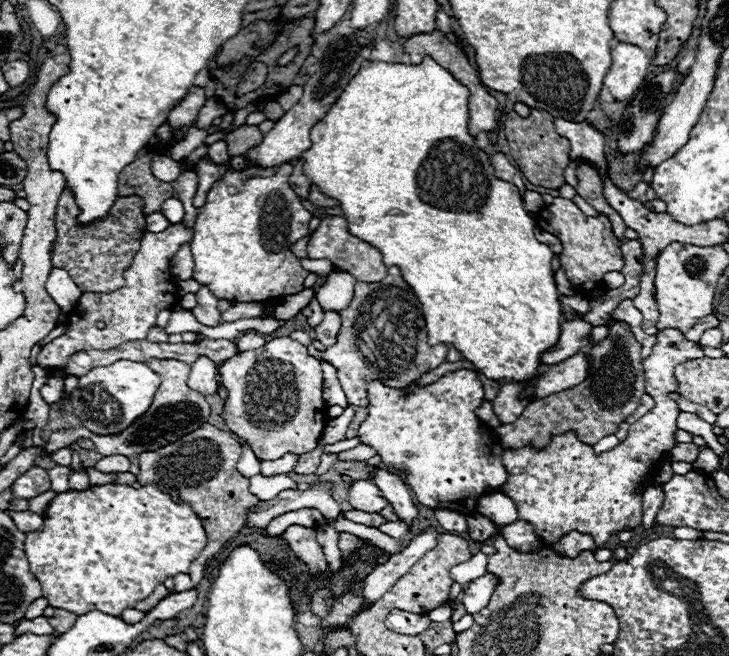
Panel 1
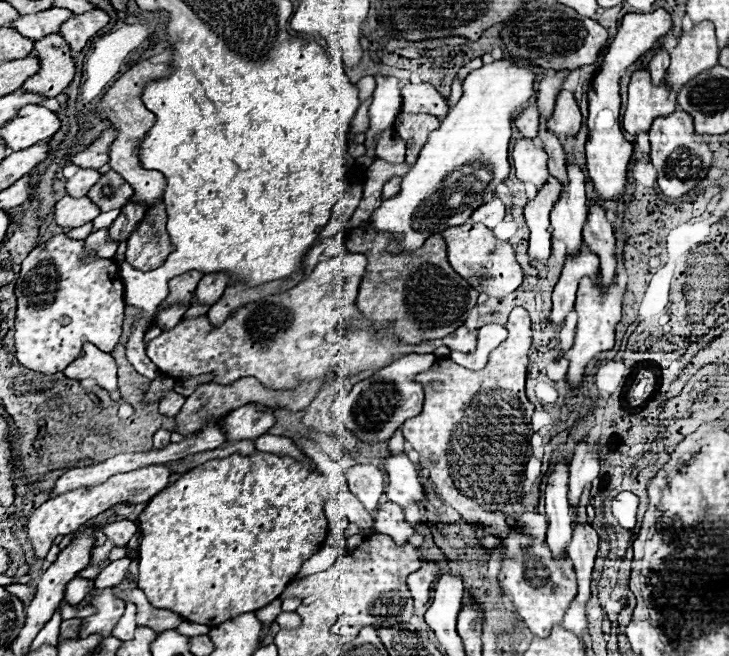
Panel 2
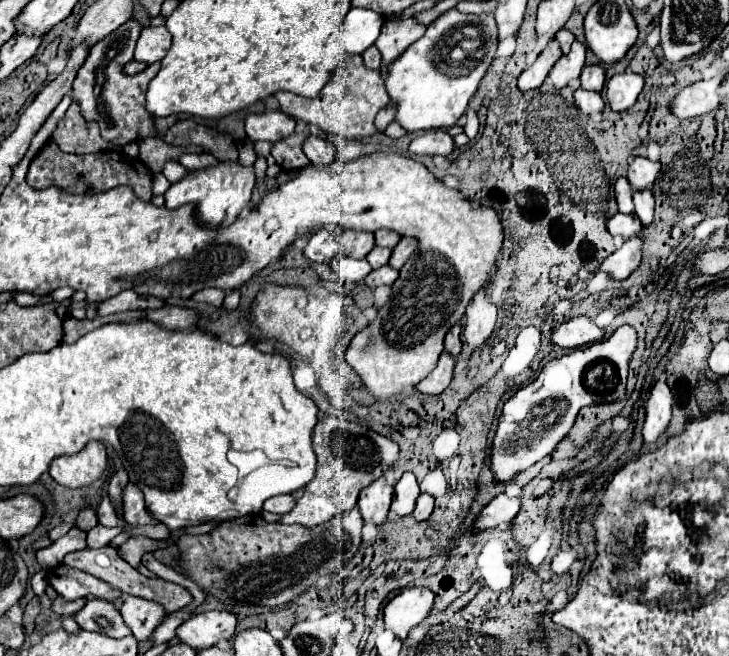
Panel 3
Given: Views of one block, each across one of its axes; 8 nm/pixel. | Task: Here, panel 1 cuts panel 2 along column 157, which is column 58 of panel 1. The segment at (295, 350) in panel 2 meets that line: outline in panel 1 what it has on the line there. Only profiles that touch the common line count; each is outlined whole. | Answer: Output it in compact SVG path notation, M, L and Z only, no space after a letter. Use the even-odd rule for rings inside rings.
M184 224L168 226L160 234L146 232L130 270L124 272L126 284L110 294L82 294L80 302L74 306L68 318L68 332L44 346L44 350L38 354L38 362L46 368L66 366L68 358L80 350L112 350L130 340L144 340L148 330L156 326L156 314L164 308L172 308L172 302L176 306L180 298L176 286L170 286L176 282L176 278L168 268L172 256L182 248L182 244L190 242L190 238L192 232L186 230ZM96 322L104 322L104 328L96 328Z

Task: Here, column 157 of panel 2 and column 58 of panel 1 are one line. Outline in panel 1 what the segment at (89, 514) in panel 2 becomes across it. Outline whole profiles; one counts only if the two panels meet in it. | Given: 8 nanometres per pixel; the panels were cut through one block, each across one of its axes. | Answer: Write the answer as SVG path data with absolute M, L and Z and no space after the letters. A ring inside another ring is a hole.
M56 465L54 468L48 470L50 482L52 482L52 490L56 494L60 492L68 492L68 476L70 476L70 469L66 466Z

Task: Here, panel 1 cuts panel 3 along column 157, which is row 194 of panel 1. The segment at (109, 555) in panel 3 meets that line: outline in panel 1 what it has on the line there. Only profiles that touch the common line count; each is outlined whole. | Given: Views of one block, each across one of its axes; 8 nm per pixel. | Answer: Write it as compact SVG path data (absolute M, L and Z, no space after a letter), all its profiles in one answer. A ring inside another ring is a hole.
M584 164L584 166L580 166L580 168L576 170L576 178L578 178L576 192L578 192L578 194L580 194L592 208L596 208L598 212L610 216L614 234L622 240L622 238L624 238L622 234L624 234L626 226L624 226L622 218L618 216L618 212L604 200L604 196L602 196L602 180L600 180L598 172L596 172L592 166Z

